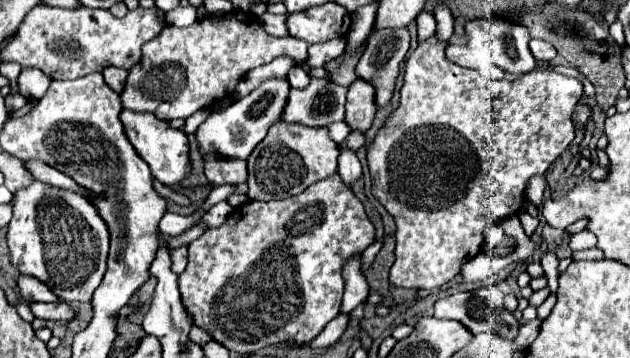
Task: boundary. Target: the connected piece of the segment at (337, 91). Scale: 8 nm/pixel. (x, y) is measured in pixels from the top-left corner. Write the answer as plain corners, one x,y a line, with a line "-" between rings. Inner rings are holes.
309,70
305,72
309,76
309,86
303,90
289,90
289,98
279,120
311,128
327,128
333,122
345,120
347,88
327,82
327,78
315,78

